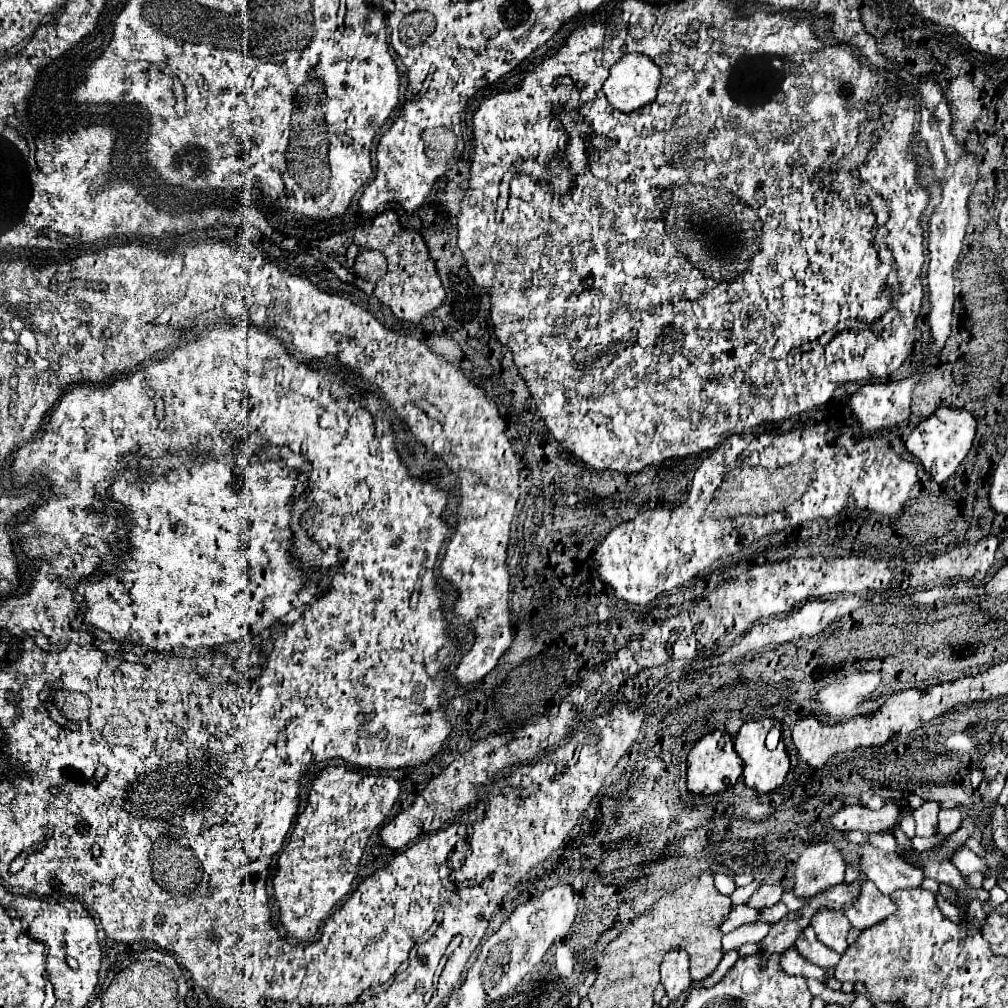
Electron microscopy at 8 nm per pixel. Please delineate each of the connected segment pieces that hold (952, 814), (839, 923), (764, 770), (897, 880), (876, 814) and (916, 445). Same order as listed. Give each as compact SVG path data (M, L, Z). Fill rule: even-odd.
M951 808L951 810L941 810L939 812L939 824L937 824L937 832L949 836L951 832L955 832L961 824L961 810L959 808Z
M819 908L811 918L811 926L817 932L817 938L835 952L845 952L847 948L847 932L851 928L847 916L843 912L835 912L829 908Z
M761 718L761 720L753 720L741 726L741 730L735 736L735 752L743 758L743 780L747 786L759 790L759 792L771 792L777 786L783 784L787 772L789 772L789 752L783 744L783 740L779 742L779 746L775 750L769 750L765 746L765 738L769 734L769 730L775 726L775 718Z
M867 840L859 846L859 870L867 880L875 882L883 894L893 894L901 888L919 888L923 880L919 868L909 866L897 854L885 854L873 848Z
M851 804L839 808L831 818L829 824L835 830L847 832L847 830L861 830L865 834L887 830L891 832L899 822L899 806L885 804L879 810L869 810L861 804Z
M941 406L913 430L913 434L907 440L907 450L911 456L923 462L927 472L933 472L933 480L937 484L943 484L969 454L975 438L975 428L977 420L969 410Z

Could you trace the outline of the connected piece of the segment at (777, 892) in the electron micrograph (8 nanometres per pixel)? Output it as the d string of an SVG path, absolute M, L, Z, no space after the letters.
M773 884L773 886L759 886L755 890L755 894L745 902L745 906L749 908L767 908L767 906L773 906L775 902L781 900L781 894L783 894L783 888L779 884Z

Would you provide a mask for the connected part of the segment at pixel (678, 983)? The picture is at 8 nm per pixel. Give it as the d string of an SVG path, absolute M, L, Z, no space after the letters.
M673 950L663 958L663 962L661 962L661 982L663 982L667 996L671 1000L675 1000L681 992L685 992L691 986L693 980L689 976L687 952Z

